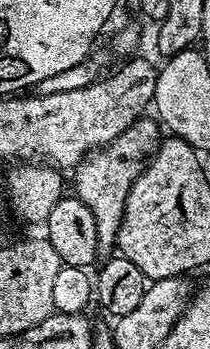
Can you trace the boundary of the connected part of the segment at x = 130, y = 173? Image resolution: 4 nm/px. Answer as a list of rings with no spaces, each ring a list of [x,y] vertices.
[[[149,118],[137,119],[119,137],[115,137],[101,150],[86,155],[81,160],[81,164],[75,168],[75,175],[77,175],[76,198],[81,199],[83,205],[87,205],[87,209],[91,209],[91,213],[95,213],[95,229],[99,233],[98,252],[105,253],[107,251],[106,253],[109,253],[116,248],[119,225],[123,221],[125,202],[129,196],[131,185],[135,185],[135,181],[145,169],[145,164],[156,155],[158,147],[163,142],[162,128],[159,126],[158,120]]]

